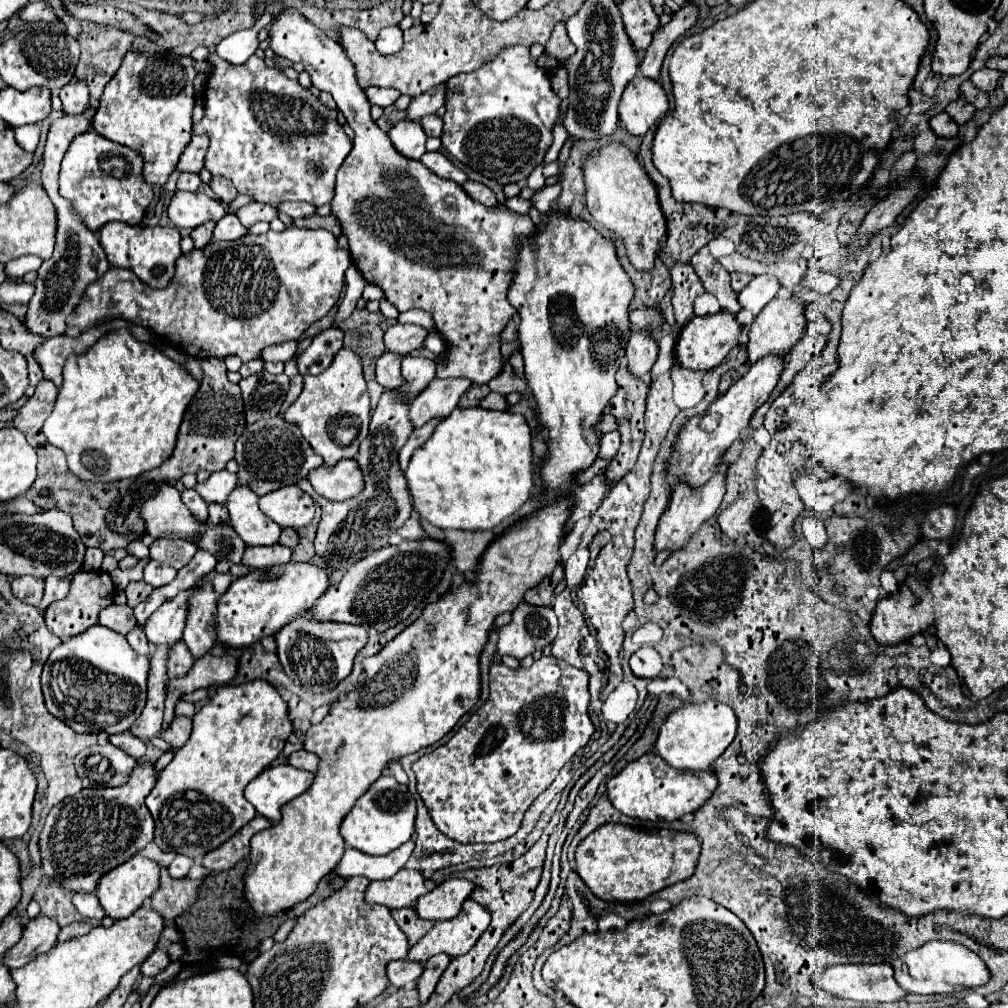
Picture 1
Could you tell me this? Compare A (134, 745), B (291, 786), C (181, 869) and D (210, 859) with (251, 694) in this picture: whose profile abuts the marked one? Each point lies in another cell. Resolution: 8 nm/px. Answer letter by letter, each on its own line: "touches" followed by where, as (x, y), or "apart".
A: apart
B: touches (247, 784)
C: touches (186, 855)
D: touches (231, 836)

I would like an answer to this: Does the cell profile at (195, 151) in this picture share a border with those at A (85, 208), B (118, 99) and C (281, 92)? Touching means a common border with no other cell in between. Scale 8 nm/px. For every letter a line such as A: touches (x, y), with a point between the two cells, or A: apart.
A: apart
B: touches (183, 150)
C: touches (208, 145)

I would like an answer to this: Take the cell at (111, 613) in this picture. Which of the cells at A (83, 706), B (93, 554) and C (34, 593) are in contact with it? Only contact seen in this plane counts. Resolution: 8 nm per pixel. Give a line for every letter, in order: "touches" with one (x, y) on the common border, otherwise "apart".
A: touches (111, 629)
B: apart
C: apart

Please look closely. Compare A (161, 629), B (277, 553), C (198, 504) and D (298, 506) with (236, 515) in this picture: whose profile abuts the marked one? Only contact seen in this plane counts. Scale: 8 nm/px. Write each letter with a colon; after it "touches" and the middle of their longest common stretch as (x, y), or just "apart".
A: apart
B: touches (261, 545)
C: apart
D: touches (267, 515)

